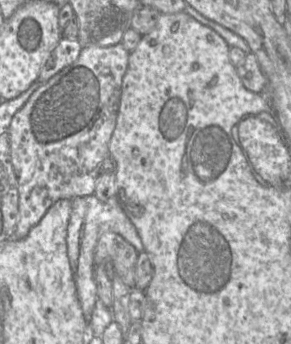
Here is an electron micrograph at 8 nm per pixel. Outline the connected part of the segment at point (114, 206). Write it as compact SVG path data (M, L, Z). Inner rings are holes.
M95 194L74 198L71 201L71 213L67 228L67 254L76 285L76 292L87 322L91 319L97 297L97 285L94 278L94 251L99 237L105 232L121 235L132 244L138 252L144 251L142 240L127 217L115 196L107 201L99 200Z

